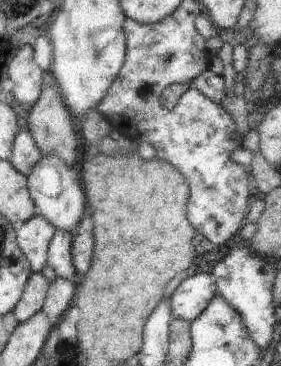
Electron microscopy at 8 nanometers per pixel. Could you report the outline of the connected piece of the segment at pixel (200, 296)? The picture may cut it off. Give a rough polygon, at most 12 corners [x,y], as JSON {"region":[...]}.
{"region":[[212,274],[192,275],[169,297],[172,314],[191,322],[218,289]]}

